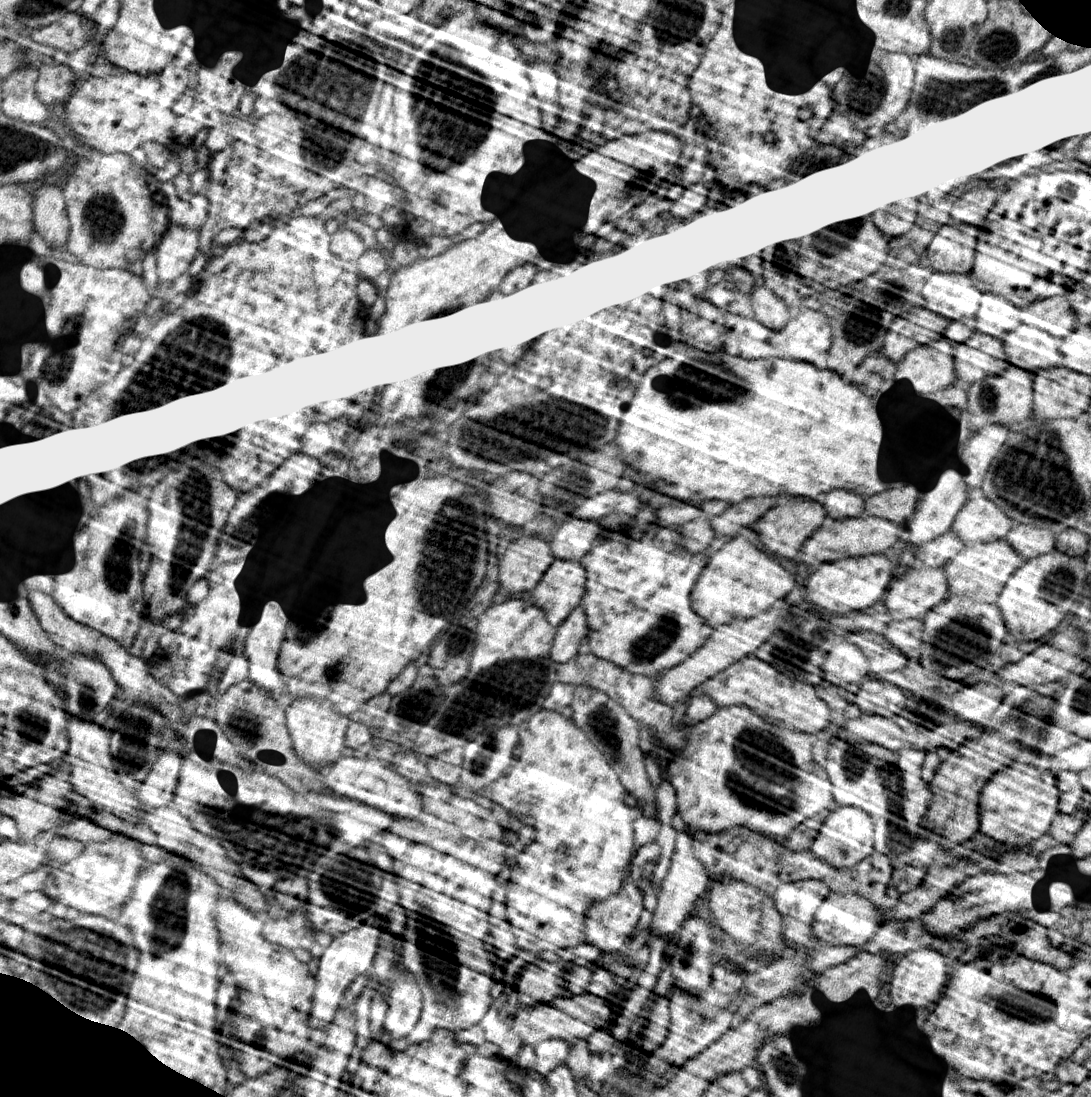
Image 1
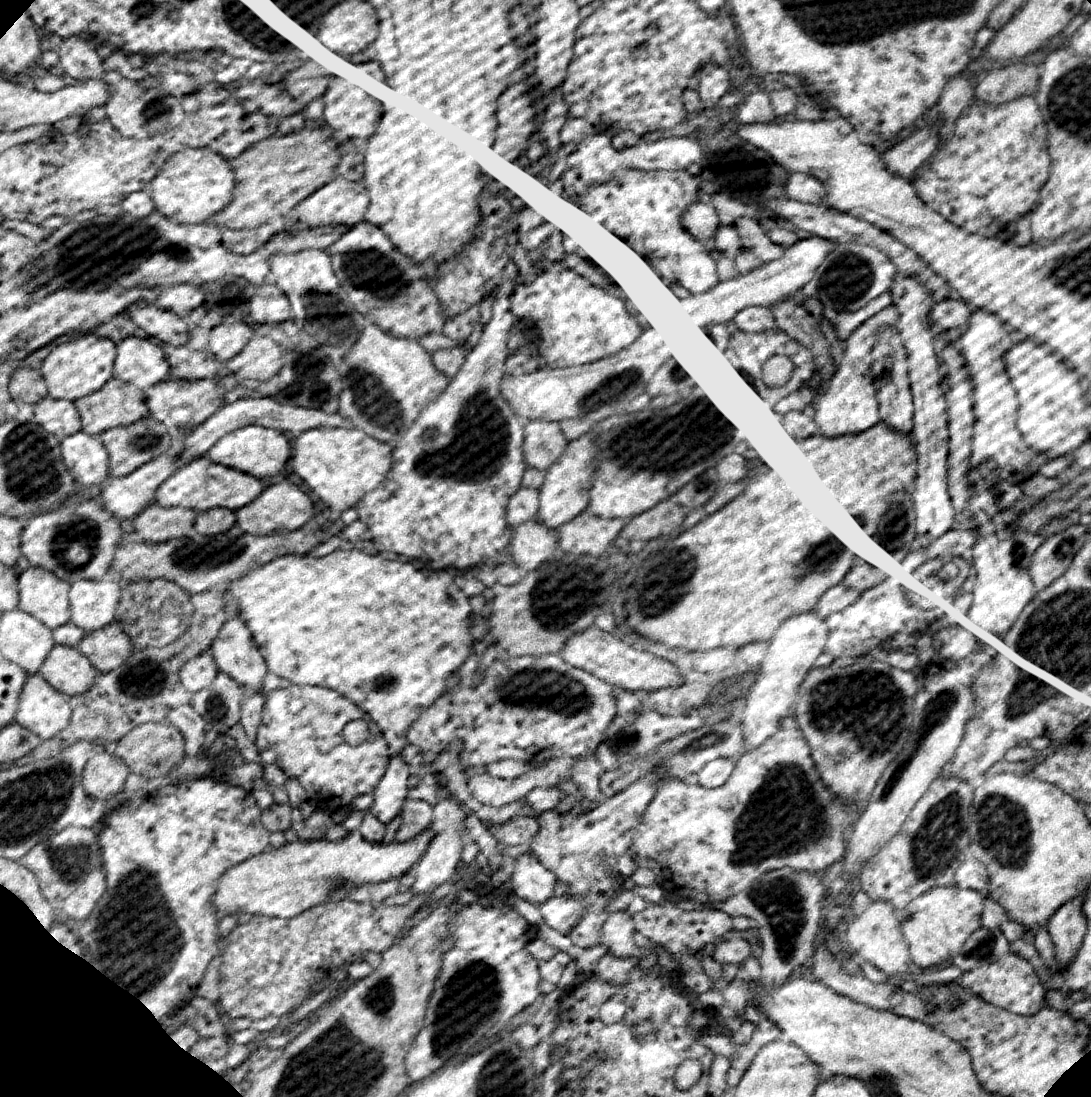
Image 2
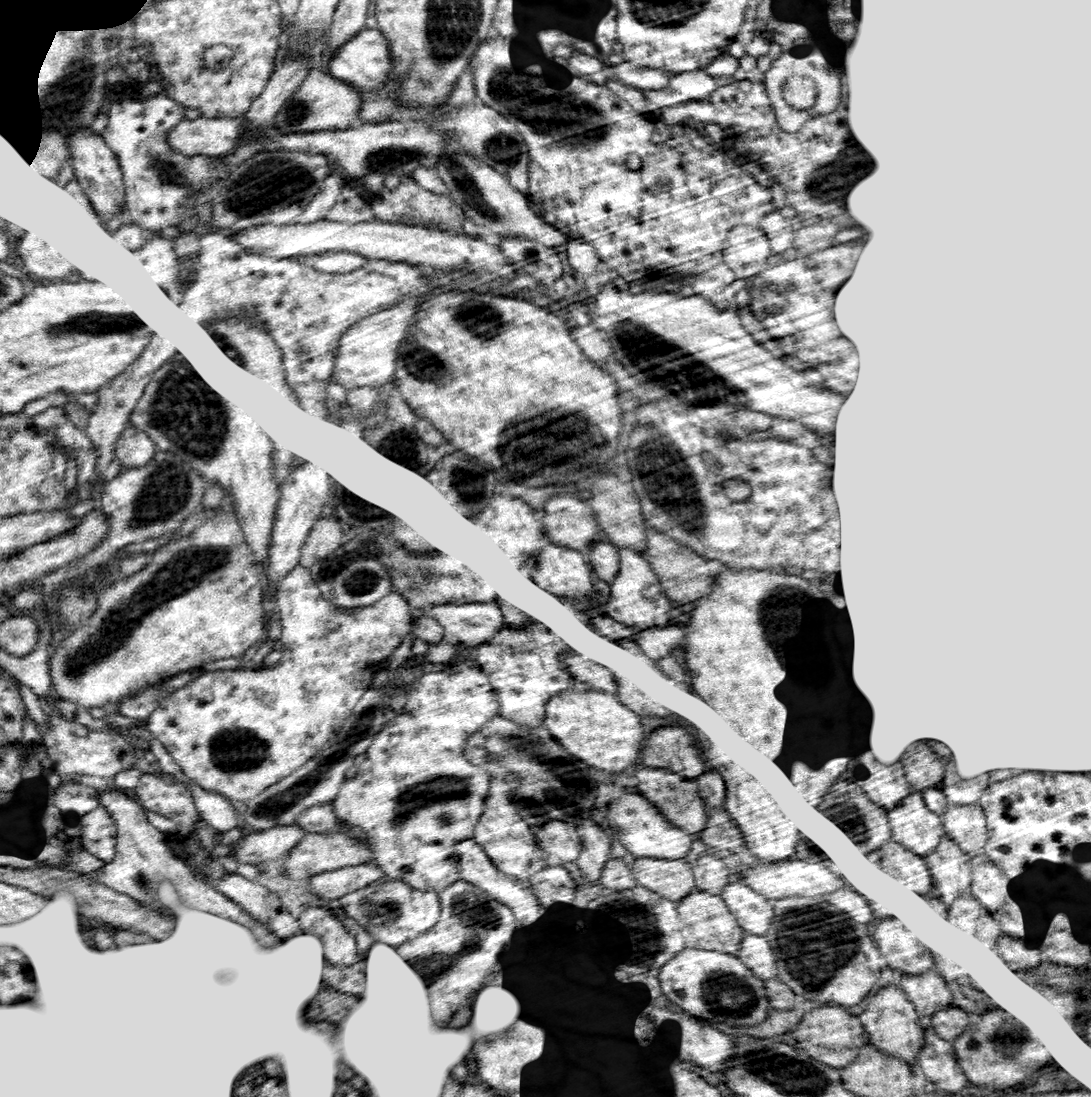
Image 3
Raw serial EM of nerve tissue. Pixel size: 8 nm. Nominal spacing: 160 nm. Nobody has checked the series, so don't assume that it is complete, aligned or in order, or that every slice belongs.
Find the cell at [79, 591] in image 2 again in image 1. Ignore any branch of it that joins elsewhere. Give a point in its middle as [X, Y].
[930, 368]

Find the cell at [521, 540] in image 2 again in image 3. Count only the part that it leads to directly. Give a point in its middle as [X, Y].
[604, 560]

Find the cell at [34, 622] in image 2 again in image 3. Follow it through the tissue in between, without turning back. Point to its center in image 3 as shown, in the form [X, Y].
[966, 826]

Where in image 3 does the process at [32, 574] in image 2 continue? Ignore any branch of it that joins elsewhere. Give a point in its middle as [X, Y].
[911, 824]

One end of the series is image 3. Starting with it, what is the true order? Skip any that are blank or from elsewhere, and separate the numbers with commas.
3, 1, 2

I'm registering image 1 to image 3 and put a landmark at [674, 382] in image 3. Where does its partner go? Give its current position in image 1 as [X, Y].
[458, 386]

